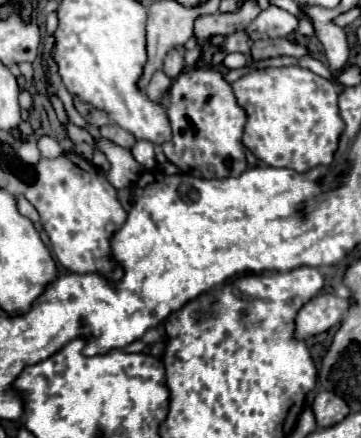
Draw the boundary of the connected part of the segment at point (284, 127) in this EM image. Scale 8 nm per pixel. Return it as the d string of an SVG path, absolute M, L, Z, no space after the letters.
M299 65L269 67L237 79L233 91L237 103L247 111L243 143L259 161L271 167L289 167L299 173L333 161L345 125L339 117L337 87L329 79Z

